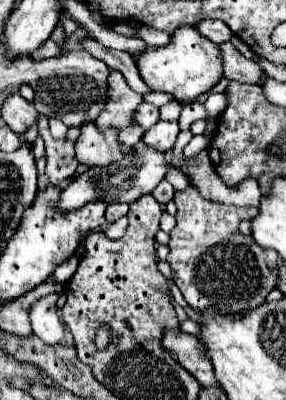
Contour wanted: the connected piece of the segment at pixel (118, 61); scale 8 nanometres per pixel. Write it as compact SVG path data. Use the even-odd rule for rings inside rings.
M85 38L85 40L81 40L81 42L83 42L85 50L87 50L91 56L103 60L103 62L105 62L109 68L113 68L113 70L121 70L123 76L125 76L125 80L127 80L127 84L129 84L135 92L139 92L139 94L151 92L151 88L141 80L135 60L133 60L127 52L113 50L113 48L105 48L105 46L101 46L99 42L95 42L93 38Z

